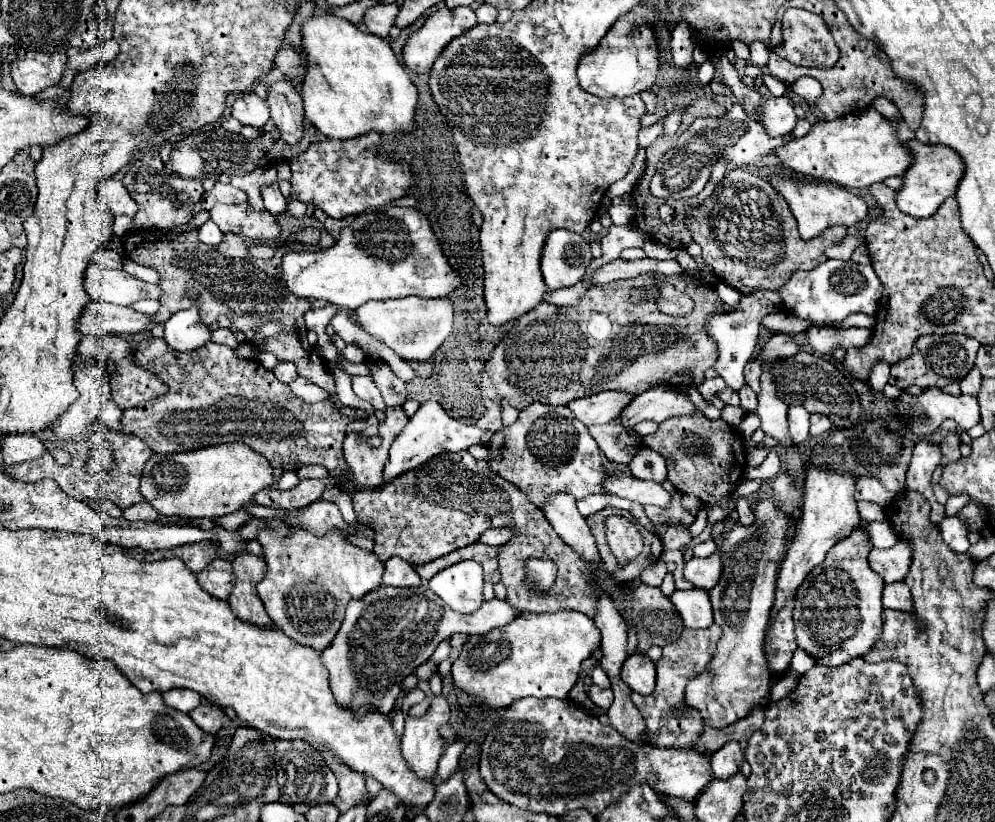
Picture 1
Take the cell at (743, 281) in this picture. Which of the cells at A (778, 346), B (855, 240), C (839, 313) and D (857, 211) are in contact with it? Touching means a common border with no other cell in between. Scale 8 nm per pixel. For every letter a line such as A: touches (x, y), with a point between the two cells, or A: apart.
A: apart
B: touches (833, 245)
C: touches (801, 270)
D: touches (795, 217)

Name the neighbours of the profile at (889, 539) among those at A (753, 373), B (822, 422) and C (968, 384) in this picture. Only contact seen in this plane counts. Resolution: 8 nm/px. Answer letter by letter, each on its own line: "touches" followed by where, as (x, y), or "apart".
A: apart
B: apart
C: apart

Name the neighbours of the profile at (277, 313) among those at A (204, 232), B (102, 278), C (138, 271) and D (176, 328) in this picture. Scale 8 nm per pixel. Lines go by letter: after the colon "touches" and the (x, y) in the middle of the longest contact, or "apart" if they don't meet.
A: touches (199, 240)
B: touches (159, 290)
C: touches (146, 266)
D: touches (175, 313)

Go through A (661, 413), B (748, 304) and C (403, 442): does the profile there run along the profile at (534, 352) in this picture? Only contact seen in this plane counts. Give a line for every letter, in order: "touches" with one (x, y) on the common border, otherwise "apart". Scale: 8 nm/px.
A: touches (644, 391)
B: touches (712, 337)
C: touches (480, 427)

